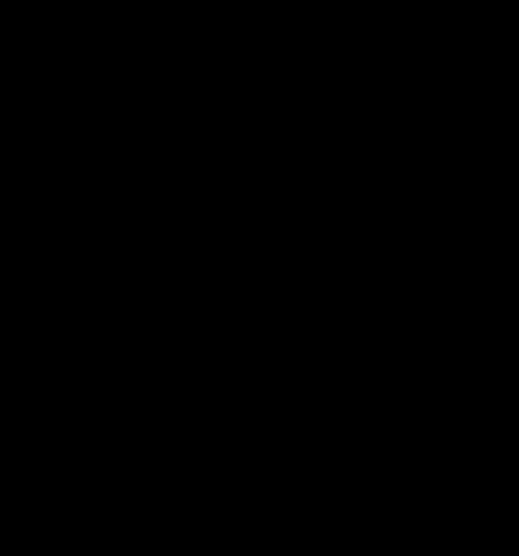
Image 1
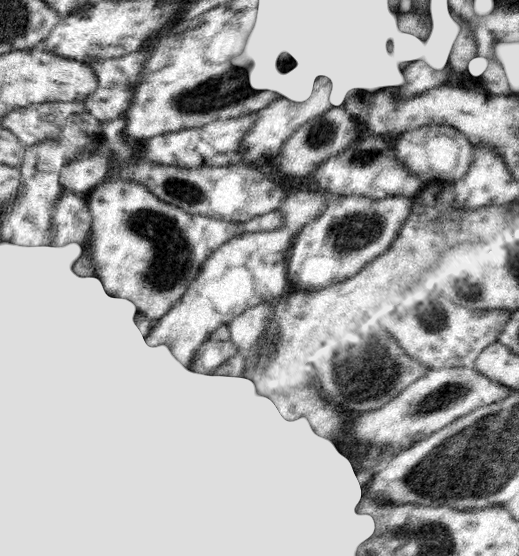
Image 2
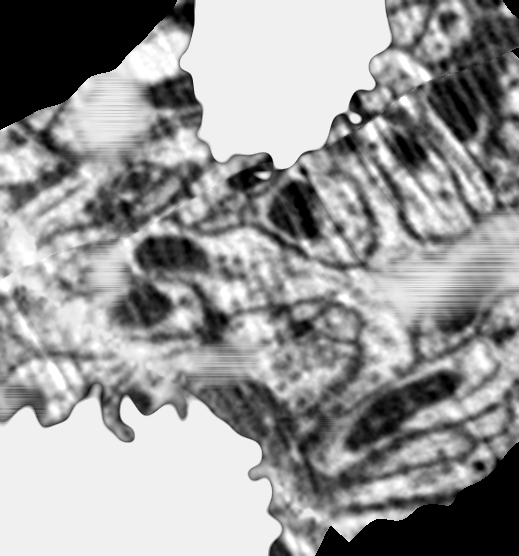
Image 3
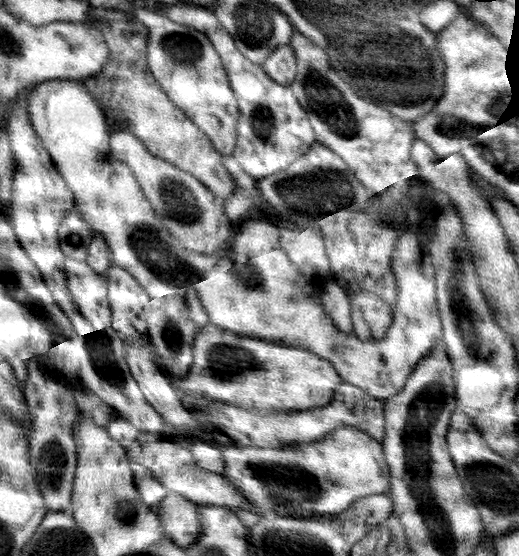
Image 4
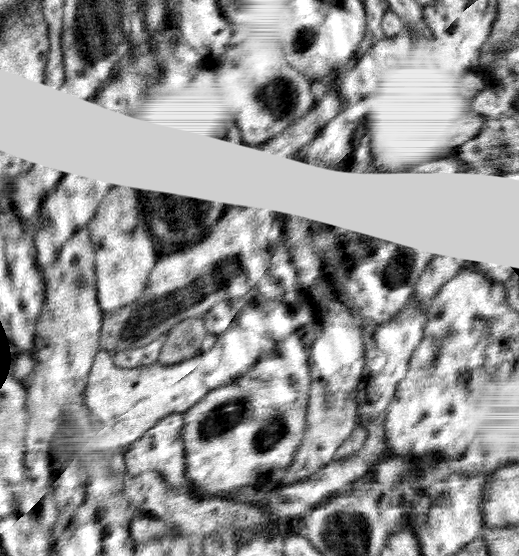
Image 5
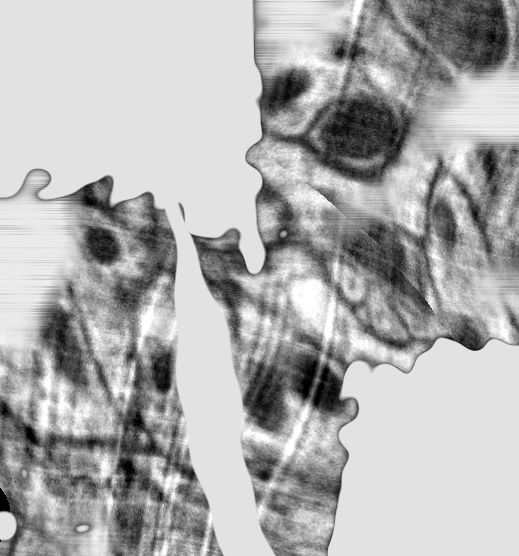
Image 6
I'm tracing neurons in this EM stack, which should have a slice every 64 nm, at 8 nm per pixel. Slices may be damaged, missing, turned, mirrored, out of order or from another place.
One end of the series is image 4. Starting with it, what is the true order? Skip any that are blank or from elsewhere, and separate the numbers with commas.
4, 3, 2, 6, 5

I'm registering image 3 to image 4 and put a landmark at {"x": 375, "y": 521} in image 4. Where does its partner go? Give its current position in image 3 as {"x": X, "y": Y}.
{"x": 490, "y": 190}

